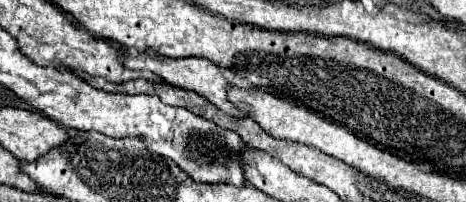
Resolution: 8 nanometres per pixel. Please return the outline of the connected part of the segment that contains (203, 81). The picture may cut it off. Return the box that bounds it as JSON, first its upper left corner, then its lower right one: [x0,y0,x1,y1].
[124,50,246,116]

